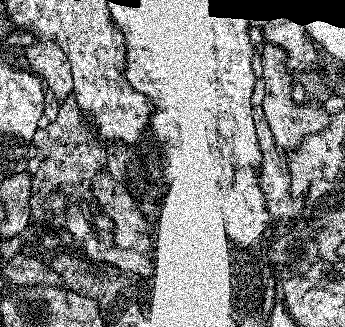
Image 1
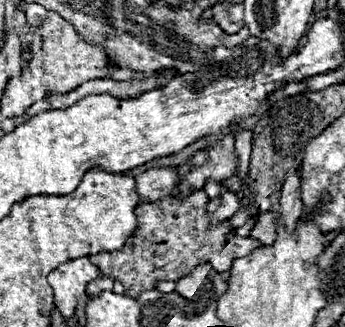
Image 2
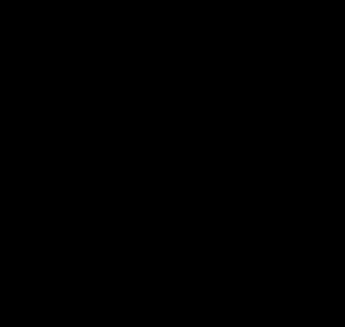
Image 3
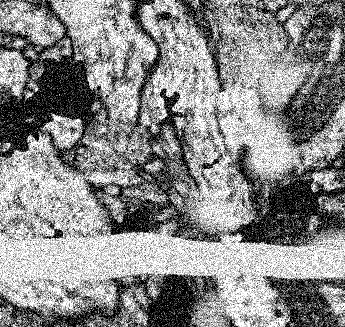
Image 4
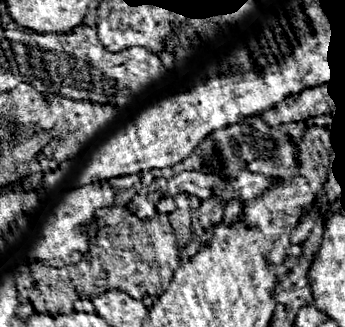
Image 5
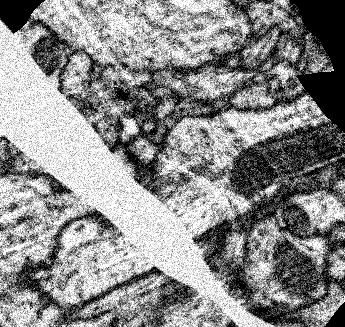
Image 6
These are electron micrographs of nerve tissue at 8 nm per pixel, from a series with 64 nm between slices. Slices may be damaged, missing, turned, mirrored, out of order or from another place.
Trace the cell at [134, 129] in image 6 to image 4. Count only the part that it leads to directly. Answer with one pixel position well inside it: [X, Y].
[155, 167]

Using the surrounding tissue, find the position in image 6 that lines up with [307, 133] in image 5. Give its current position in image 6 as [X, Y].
[313, 63]

